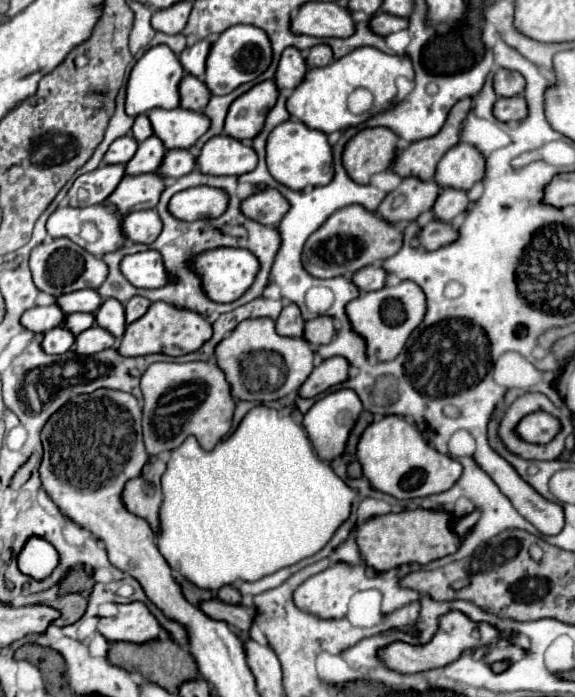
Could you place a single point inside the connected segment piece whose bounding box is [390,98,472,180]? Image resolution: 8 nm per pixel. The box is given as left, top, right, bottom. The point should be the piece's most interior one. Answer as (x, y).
(419, 159)

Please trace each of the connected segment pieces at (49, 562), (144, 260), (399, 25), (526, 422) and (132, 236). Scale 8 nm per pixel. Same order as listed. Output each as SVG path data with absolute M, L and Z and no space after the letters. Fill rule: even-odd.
M30 536L16 556L18 570L38 582L46 580L58 566L58 550L42 536Z
M156 250L124 256L120 262L120 270L124 278L136 288L160 288L170 280L164 272L162 256Z
M374 14L372 20L370 20L370 30L378 36L388 36L392 32L398 32L398 30L404 30L408 26L408 18L398 18L398 16L392 16L392 14Z
M532 412L518 422L518 436L530 444L546 444L558 434L558 430L558 420L546 412Z
M138 210L126 214L122 220L122 232L126 232L126 240L136 244L152 244L162 230L162 222L156 210Z

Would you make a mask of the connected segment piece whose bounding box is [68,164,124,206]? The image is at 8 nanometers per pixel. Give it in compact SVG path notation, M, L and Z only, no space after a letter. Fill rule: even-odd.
M112 164L112 166L100 166L92 172L80 174L72 188L68 190L68 198L70 198L70 206L80 206L76 192L78 188L86 188L90 192L90 206L92 204L102 204L112 190L118 186L118 182L124 176L124 164Z

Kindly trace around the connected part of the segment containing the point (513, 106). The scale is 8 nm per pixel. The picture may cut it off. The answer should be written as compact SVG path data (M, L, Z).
M512 96L512 98L498 98L494 108L492 108L494 116L500 122L518 122L524 120L528 114L528 106L526 100L522 96Z

